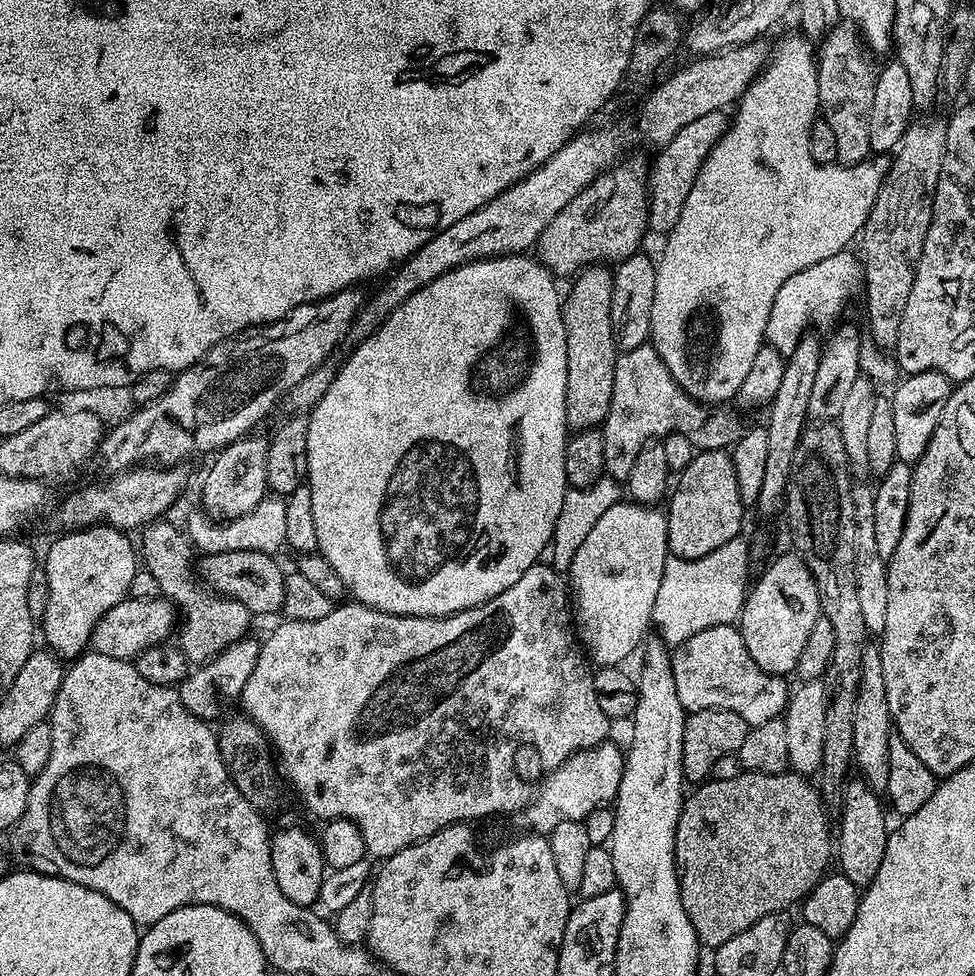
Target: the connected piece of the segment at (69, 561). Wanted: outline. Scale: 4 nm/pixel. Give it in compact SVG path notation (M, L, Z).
M105 523L95 527L64 532L42 556L50 598L46 598L46 614L42 618L42 640L61 658L75 658L89 647L96 624L131 590L131 579L138 569L138 552L128 541L127 531Z

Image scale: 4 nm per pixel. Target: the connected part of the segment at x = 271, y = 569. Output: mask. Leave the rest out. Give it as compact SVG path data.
M230 550L218 554L204 554L198 560L198 576L207 587L222 596L242 602L253 614L279 613L284 606L285 569L280 569L275 555L258 550Z

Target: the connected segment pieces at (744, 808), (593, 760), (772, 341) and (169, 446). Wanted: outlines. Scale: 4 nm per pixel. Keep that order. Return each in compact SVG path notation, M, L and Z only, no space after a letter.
M785 770L779 776L771 776L765 772L741 771L740 775L725 780L709 779L701 783L697 792L689 791L684 798L684 805L678 818L678 830L676 831L676 873L680 879L680 893L682 894L682 906L694 926L696 936L701 945L715 950L722 946L722 942L730 942L734 934L742 934L746 926L754 926L758 918L766 918L771 912L784 912L791 904L799 905L808 891L829 871L828 859L834 856L834 832L828 829L828 816L824 813L826 807L817 785L811 779L805 778L791 770Z
M605 742L592 748L583 748L540 781L538 791L526 809L528 824L532 827L529 829L533 833L552 832L554 826L558 826L558 822L563 820L584 820L595 808L611 805L615 801L624 773L625 753L612 743Z
M845 250L838 254L830 254L830 258L822 258L822 262L814 262L814 266L806 266L806 270L798 270L786 282L782 282L778 294L774 294L774 306L770 306L770 318L766 322L764 339L771 347L777 348L786 358L798 346L800 339L809 331L811 324L824 324L832 320L848 304L852 291L862 284L862 264L859 259Z
M359 287L347 288L324 300L303 304L290 310L290 314L280 320L247 329L233 339L215 344L201 360L173 379L176 381L169 386L168 392L154 397L149 404L141 403L132 415L107 429L100 441L98 456L104 459L105 466L110 470L108 472L125 472L145 462L155 461L155 456L161 456L164 462L180 462L183 456L200 456L203 452L215 454L236 440L245 439L249 435L247 432L276 403L280 404L302 378L325 363L330 357L328 355L343 342L344 335L347 337L351 333L352 323L366 303L366 296L360 291Z

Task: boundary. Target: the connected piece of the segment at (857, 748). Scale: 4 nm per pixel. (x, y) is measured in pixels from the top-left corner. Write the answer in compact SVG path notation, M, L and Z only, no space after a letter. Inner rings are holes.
M876 642L862 650L862 678L858 682L858 702L854 702L854 757L859 775L873 790L884 790L890 778L890 734L894 731L890 706L886 702L886 682L882 678L882 654Z

